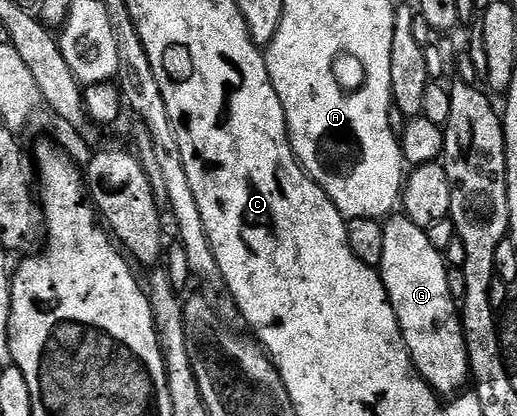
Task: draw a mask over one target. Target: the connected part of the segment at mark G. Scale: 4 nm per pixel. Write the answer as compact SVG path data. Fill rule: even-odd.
M405 216L393 218L391 217L384 225L384 256L380 273L392 308L398 317L402 338L406 342L406 350L411 360L414 361L414 369L435 394L457 395L465 387L462 385L465 382L467 385L470 378L470 362L466 358L466 341L456 333L456 327L460 322L460 310L452 292L448 292L448 276L446 275L448 267L443 251L432 248L432 240L428 240L425 229L418 227L410 218Z

